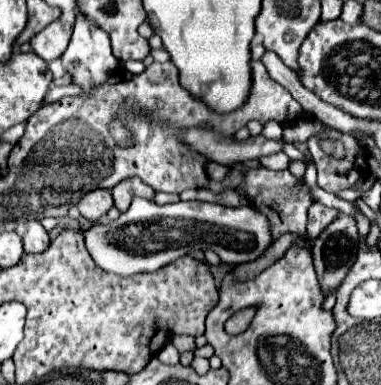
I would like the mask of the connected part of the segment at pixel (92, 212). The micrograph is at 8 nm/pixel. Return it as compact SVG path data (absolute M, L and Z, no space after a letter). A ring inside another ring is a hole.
M91 190L77 204L81 216L91 222L97 222L99 218L103 218L111 206L113 206L111 190Z

